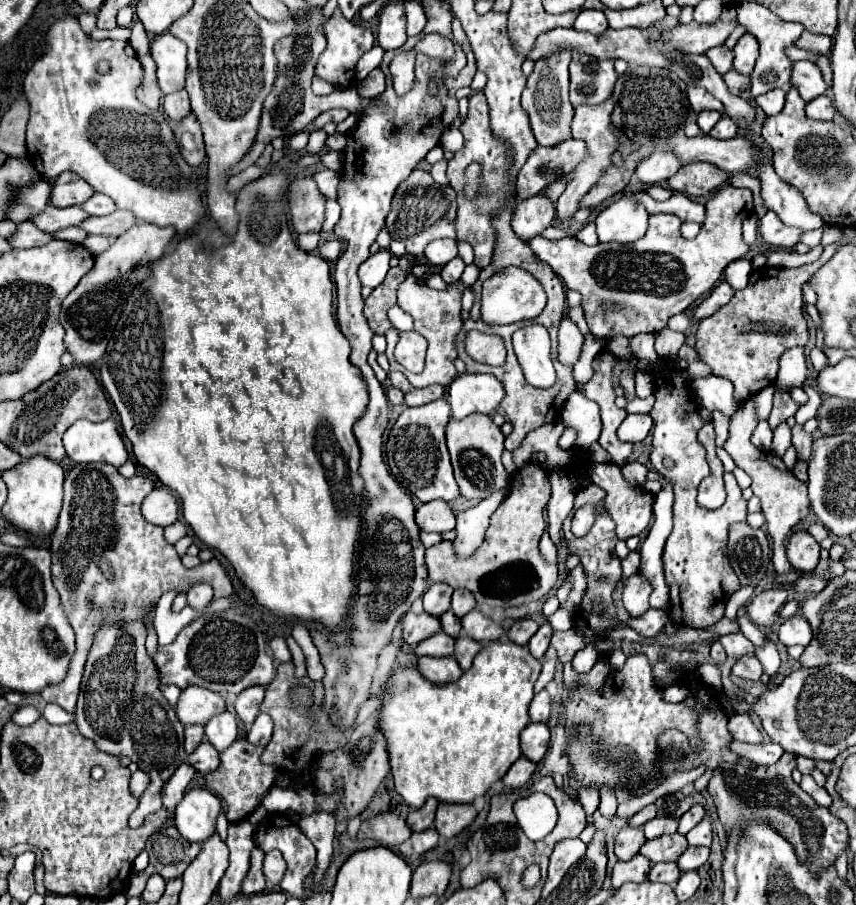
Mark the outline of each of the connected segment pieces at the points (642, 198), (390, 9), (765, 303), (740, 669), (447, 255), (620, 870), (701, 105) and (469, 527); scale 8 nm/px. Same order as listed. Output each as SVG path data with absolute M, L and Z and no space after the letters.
M636 190L630 196L636 198L640 204L644 204L648 214L666 212L666 214L676 214L682 222L704 222L704 206L690 200L684 194L672 194L664 202L654 202L644 190Z
M390 2L380 12L378 44L384 50L398 50L406 42L404 2Z
M826 246L822 256L798 268L756 268L750 274L750 282L744 290L738 290L734 298L708 318L702 318L696 332L696 352L714 374L728 378L734 384L734 396L744 402L758 390L770 386L778 374L780 356L794 346L806 346L808 326L802 312L800 286L838 250L838 246Z
M740 658L734 666L734 674L746 680L760 680L762 676L762 666L756 658Z
M434 240L428 244L424 256L432 266L444 266L456 256L456 240Z
M636 854L628 862L616 862L616 866L612 868L612 886L618 888L624 882L644 882L648 872L650 872L650 860L642 854Z
M688 86L688 100L690 100L690 106L696 114L700 114L702 110L718 110L722 112L722 104L712 96L708 94L704 88L698 88L698 86Z
M498 490L490 498L482 500L478 506L468 508L466 512L456 516L458 536L456 536L454 544L456 544L458 556L470 556L482 544L490 516L504 498L506 498L506 490Z

